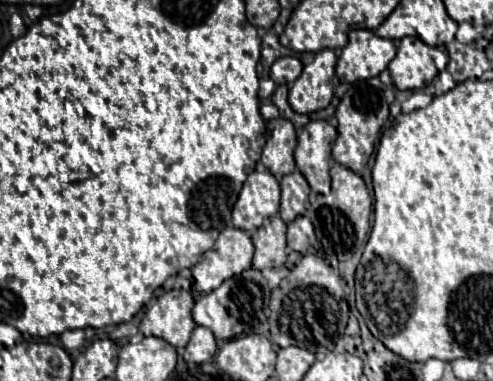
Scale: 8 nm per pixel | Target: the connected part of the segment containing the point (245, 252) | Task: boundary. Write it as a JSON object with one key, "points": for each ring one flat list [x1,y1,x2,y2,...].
{"points":[[224,229,214,243,214,249,206,251,202,261,192,267,194,287,198,293,210,293,218,289,226,279,240,275,252,267,254,243,242,229]]}

